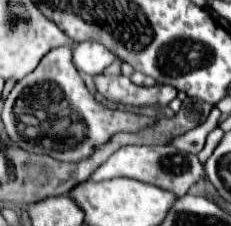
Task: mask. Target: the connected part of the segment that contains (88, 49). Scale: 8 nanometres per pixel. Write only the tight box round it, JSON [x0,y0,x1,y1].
[74,42,116,76]

